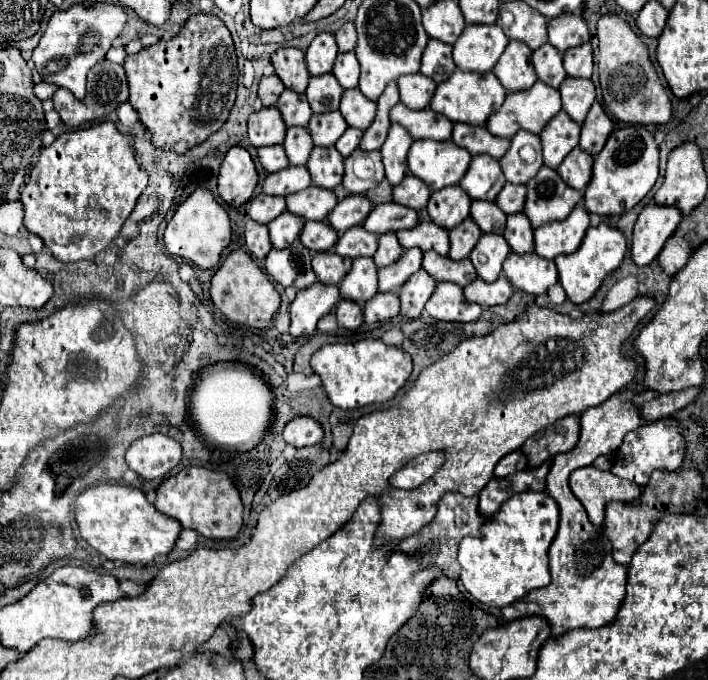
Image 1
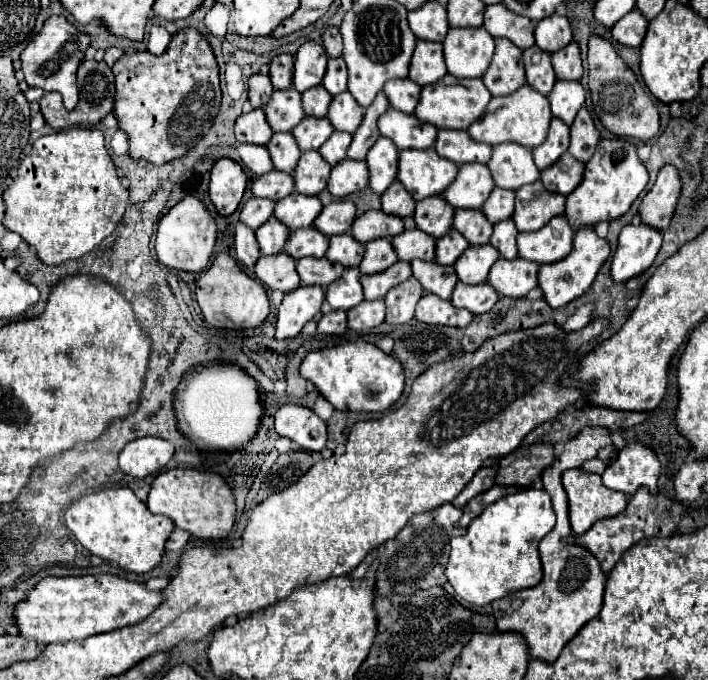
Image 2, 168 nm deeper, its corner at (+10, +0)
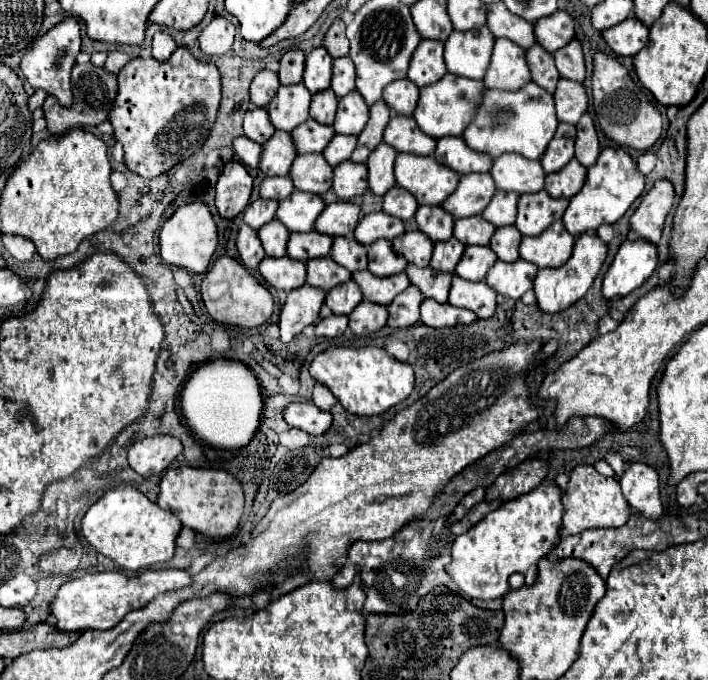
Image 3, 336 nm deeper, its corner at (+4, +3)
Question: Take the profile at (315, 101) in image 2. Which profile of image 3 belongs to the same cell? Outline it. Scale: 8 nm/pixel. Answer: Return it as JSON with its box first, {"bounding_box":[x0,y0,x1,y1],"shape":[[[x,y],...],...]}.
{"bounding_box":[310,89,338,125],"shape":[[[332,89],[320,91],[320,93],[312,95],[310,117],[316,119],[318,123],[332,125],[334,123],[334,115],[336,115],[336,105],[338,105],[338,97],[336,97],[336,93]]]}

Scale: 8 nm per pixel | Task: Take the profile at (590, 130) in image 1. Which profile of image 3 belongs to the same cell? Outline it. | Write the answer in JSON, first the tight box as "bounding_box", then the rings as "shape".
{"bounding_box":[576,113,600,167],"shape":[[[588,113],[582,115],[582,119],[576,125],[578,135],[576,135],[576,159],[584,167],[592,167],[600,155],[600,145],[598,145],[598,133],[596,127],[590,119]]]}

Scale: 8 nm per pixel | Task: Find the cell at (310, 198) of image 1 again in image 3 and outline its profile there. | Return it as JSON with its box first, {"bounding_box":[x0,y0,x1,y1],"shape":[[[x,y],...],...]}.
{"bounding_box":[276,191,324,233],"shape":[[[294,191],[292,197],[280,201],[276,211],[276,219],[286,225],[290,233],[304,233],[314,227],[314,221],[324,209],[324,201],[320,195]]]}

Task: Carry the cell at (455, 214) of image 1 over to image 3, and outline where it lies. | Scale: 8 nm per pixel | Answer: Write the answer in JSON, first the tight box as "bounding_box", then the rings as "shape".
{"bounding_box":[414,207,454,243],"shape":[[[418,207],[414,219],[418,223],[418,229],[424,231],[432,243],[448,241],[452,237],[454,221],[442,207]]]}

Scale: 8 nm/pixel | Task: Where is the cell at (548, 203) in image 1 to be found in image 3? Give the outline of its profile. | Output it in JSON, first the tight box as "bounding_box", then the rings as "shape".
{"bounding_box":[514,191,568,237],"shape":[[[546,191],[522,195],[518,201],[518,215],[514,227],[524,237],[536,237],[554,221],[562,219],[568,199],[552,199]]]}

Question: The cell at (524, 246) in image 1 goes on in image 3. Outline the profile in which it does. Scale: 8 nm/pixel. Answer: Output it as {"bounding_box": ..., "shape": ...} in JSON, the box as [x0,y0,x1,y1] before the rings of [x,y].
{"bounding_box":[490,225,522,263],"shape":[[[514,225],[500,227],[500,229],[496,229],[496,233],[490,239],[490,249],[496,253],[496,257],[500,261],[514,263],[516,259],[520,259],[520,255],[518,255],[520,241],[522,241],[522,235],[518,233],[518,229]]]}

